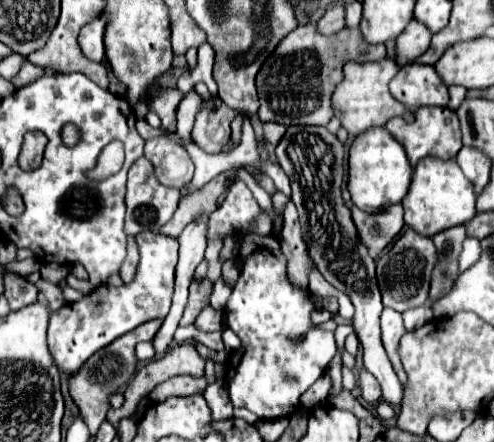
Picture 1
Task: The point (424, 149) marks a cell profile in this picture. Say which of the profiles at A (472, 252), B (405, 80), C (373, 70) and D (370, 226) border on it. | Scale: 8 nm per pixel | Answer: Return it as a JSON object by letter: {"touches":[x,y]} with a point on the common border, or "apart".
{"A":"apart","B":{"touches":[430,105]},"C":{"touches":[391,118]},"D":"apart"}

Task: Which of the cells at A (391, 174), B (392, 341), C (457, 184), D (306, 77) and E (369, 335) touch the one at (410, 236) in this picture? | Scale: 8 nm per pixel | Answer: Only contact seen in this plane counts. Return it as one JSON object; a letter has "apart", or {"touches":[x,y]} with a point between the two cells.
{"A":"apart","B":{"touches":[393,309]},"C":{"touches":[418,233]},"D":"apart","E":{"touches":[378,285]}}

